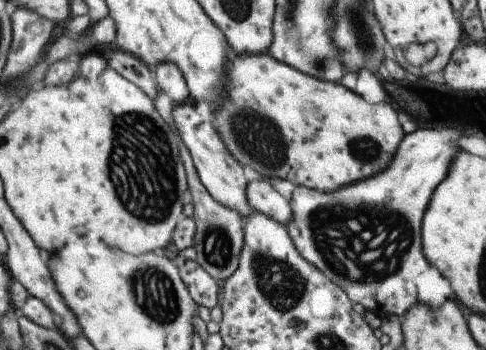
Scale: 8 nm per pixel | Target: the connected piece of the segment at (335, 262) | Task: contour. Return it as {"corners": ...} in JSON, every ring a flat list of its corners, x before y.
{"corners":[[454,127,416,129,400,141,400,151,396,153,396,159,392,159,392,167,380,175,374,175,372,179,364,179,332,193,294,187,288,202,293,219,284,226,292,246,305,261,336,283,352,303,360,303,380,319,388,315,402,318,417,301,417,277,429,266,420,251,420,221,434,187,448,175,452,157,456,151,460,151,456,145,460,137,464,137,464,133]]}

